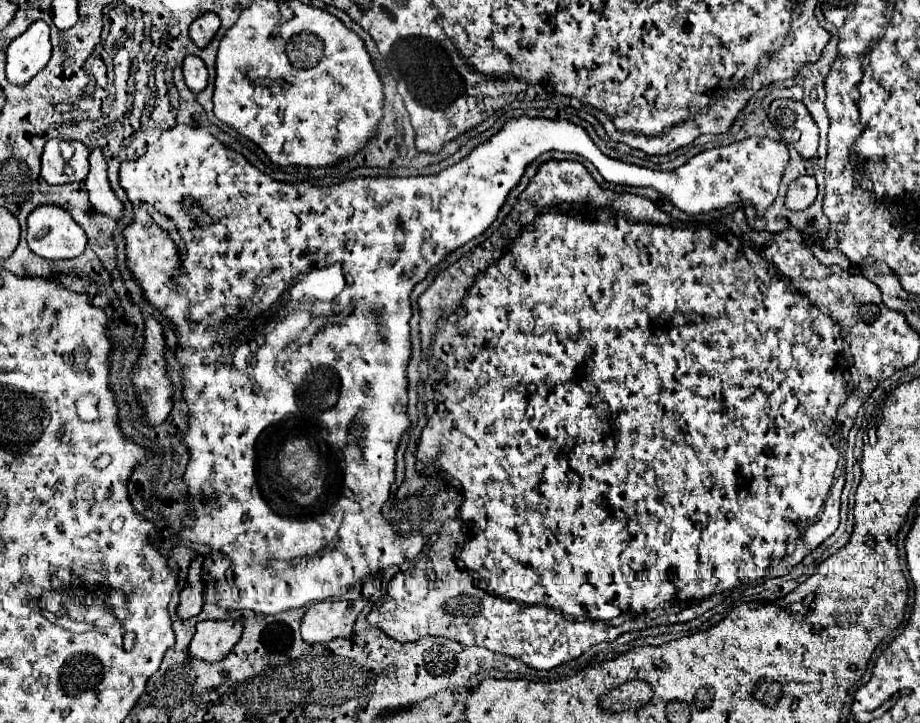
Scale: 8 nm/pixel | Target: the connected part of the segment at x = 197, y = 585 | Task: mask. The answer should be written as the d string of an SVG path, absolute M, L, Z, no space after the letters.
M203 555L193 559L193 563L189 567L187 587L181 591L181 603L179 603L177 611L179 611L179 617L183 617L183 619L195 617L203 609L205 581L203 581L203 575L201 575L201 567L203 567Z

